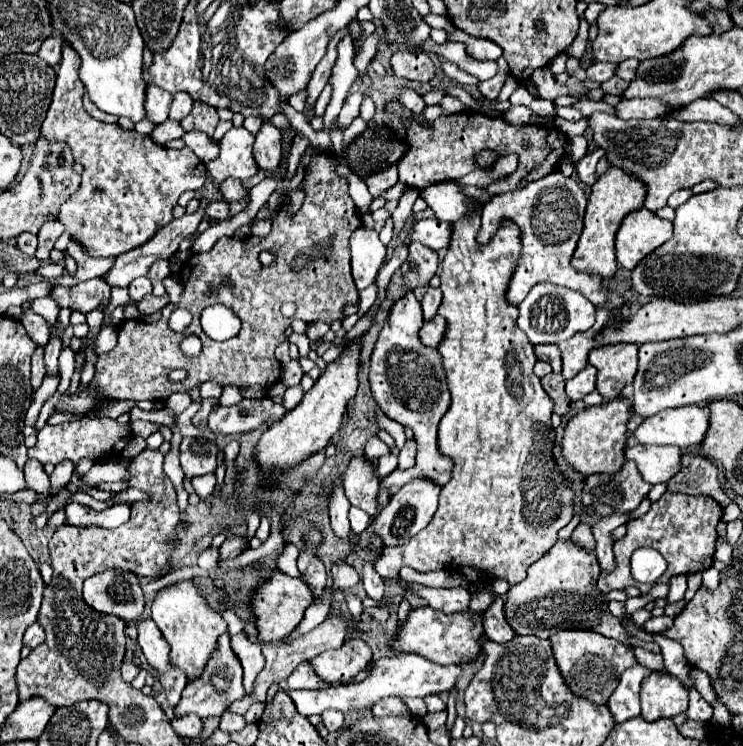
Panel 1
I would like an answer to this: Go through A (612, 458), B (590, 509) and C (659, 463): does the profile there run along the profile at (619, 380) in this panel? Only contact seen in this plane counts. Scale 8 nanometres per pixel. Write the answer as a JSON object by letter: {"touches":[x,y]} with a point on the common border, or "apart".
{"A":{"touches":[613,399]},"B":"apart","C":"apart"}

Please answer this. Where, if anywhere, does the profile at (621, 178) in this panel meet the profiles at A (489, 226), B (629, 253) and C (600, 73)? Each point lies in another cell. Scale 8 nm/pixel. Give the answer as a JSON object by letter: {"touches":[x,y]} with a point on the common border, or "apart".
{"A":{"touches":[576,246]},"B":{"touches":[616,234]},"C":"apart"}

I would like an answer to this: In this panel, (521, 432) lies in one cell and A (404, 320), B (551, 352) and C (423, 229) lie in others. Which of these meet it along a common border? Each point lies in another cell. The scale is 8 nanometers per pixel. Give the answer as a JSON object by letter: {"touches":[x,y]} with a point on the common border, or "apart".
{"A":{"touches":[442,416]},"B":{"touches":[534,352]},"C":{"touches":[450,236]}}

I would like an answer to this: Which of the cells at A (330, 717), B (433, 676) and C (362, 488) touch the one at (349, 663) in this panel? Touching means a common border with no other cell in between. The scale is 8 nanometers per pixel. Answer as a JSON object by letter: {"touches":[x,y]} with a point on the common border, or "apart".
{"A":"apart","B":{"touches":[336,684]},"C":"apart"}

